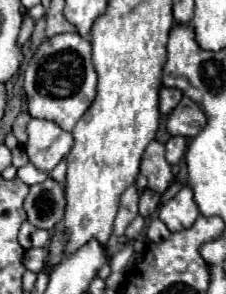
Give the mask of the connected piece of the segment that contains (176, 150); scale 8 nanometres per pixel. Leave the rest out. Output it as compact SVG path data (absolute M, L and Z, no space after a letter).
M172 136L168 142L166 142L166 160L170 164L178 164L182 160L186 152L186 138L182 136Z

